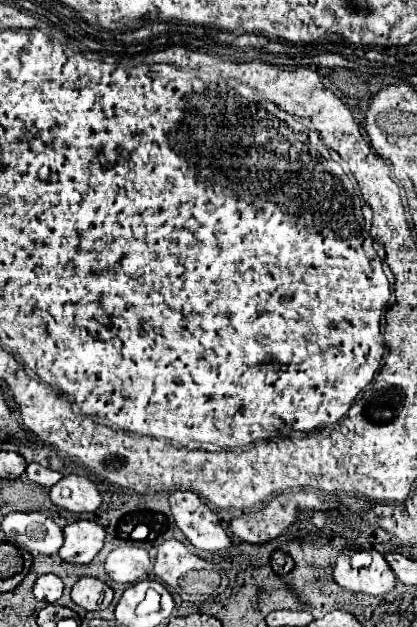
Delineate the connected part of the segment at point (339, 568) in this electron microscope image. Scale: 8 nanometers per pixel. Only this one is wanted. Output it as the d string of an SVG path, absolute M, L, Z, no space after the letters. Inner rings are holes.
M344 550L332 564L334 580L354 592L384 596L394 588L394 572L376 550Z

